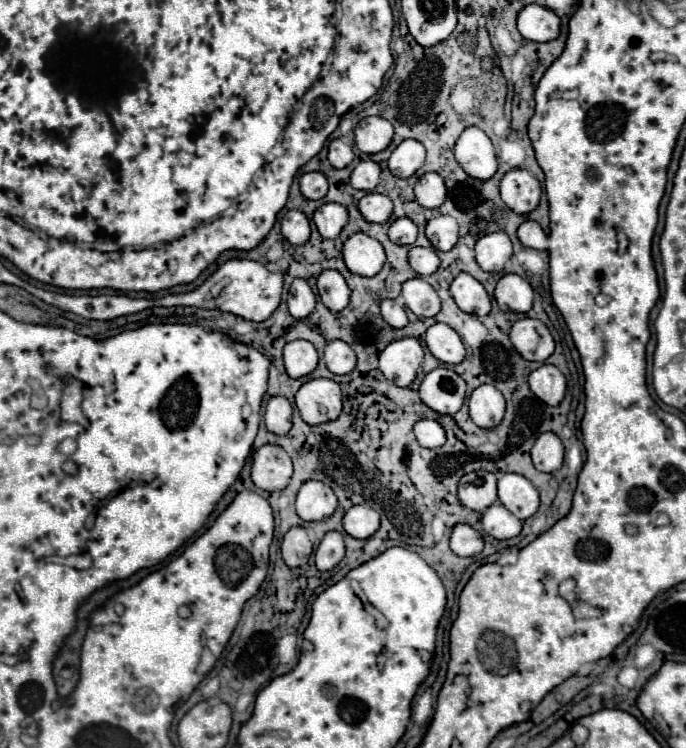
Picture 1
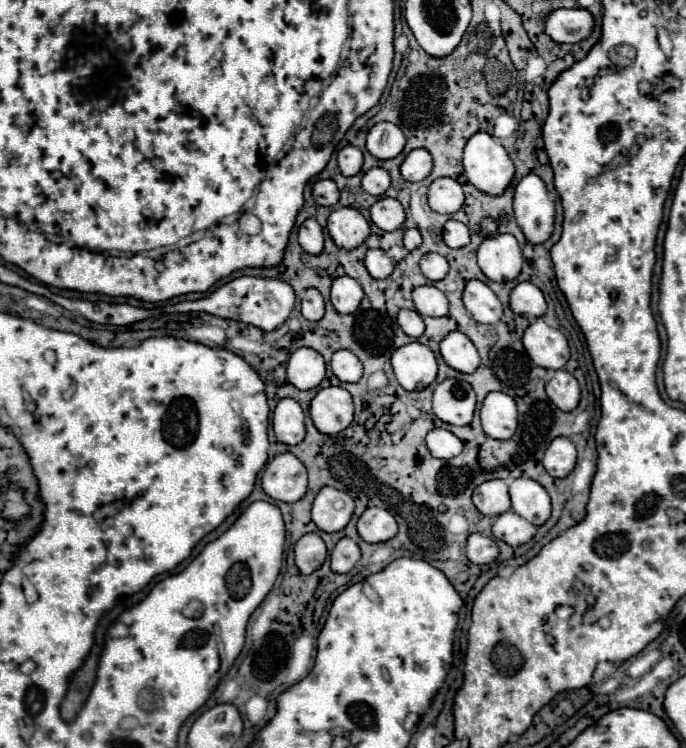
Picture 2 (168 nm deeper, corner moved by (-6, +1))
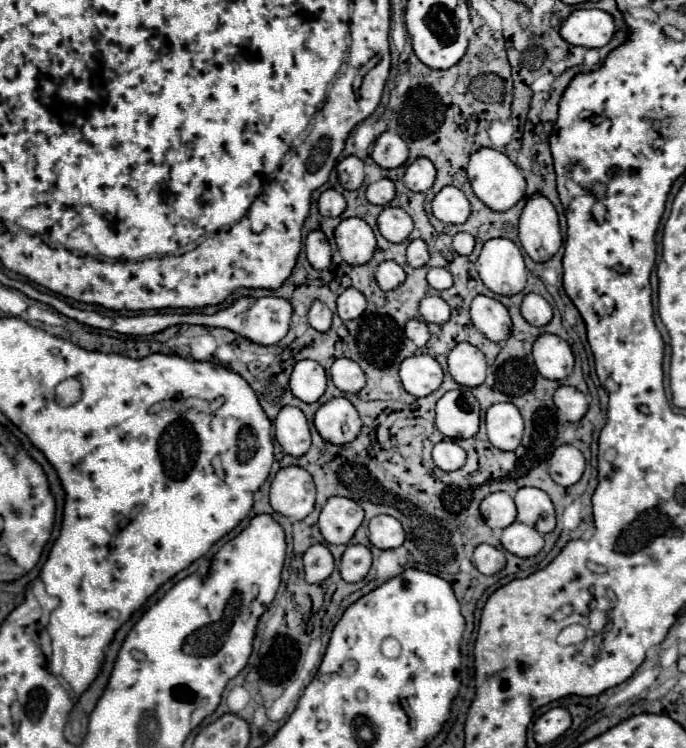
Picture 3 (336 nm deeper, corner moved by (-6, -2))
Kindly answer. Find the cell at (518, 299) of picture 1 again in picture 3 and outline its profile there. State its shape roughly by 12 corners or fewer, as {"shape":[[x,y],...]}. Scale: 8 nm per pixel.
{"shape":[[525,294],[521,314],[533,326],[545,326],[553,316],[539,294]]}

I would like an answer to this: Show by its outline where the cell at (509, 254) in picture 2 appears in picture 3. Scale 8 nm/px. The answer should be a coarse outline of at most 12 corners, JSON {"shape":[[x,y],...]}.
{"shape":[[507,238],[483,244],[477,272],[491,292],[521,292],[521,250]]}

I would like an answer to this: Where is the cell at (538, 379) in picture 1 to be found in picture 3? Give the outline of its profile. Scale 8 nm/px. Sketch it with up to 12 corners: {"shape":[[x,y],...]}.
{"shape":[[559,386],[555,406],[577,422],[587,412],[587,398],[575,386]]}

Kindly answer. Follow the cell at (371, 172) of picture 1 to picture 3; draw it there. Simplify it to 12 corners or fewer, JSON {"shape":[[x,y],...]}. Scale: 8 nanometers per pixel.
{"shape":[[389,178],[369,184],[365,194],[371,204],[385,206],[395,196]]}

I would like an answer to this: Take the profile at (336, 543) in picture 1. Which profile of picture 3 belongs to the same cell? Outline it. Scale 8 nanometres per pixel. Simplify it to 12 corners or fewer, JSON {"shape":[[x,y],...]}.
{"shape":[[347,546],[339,572],[345,582],[359,582],[371,568],[365,546]]}

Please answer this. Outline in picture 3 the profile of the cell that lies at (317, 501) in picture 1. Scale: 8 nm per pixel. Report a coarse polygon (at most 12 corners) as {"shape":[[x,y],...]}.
{"shape":[[333,496],[319,514],[331,544],[347,544],[363,522],[351,498]]}

